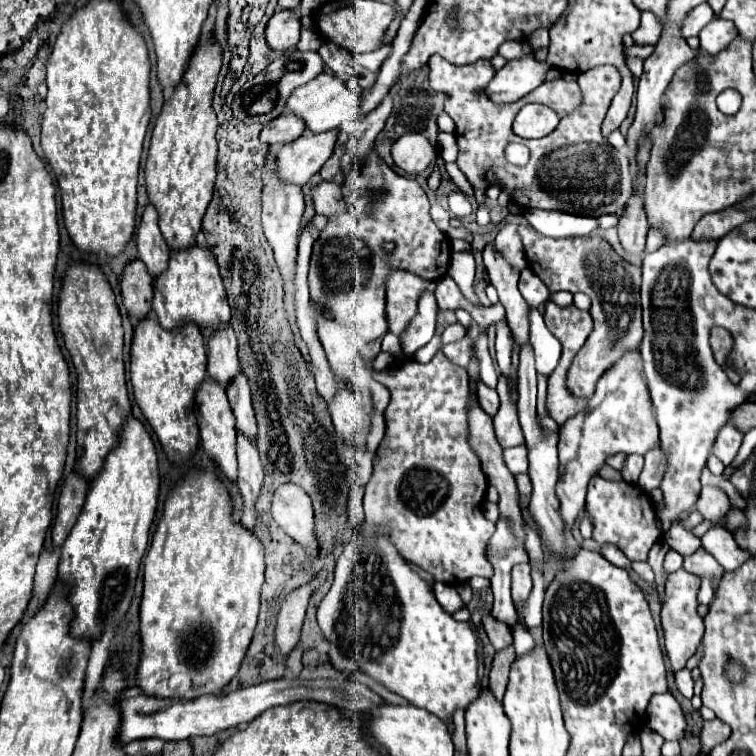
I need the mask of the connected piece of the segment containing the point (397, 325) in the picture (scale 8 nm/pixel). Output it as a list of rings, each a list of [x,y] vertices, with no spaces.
[[[390,268],[386,278],[386,318],[388,332],[398,338],[418,314],[418,300],[424,292],[434,294],[438,282],[424,280],[412,272]]]

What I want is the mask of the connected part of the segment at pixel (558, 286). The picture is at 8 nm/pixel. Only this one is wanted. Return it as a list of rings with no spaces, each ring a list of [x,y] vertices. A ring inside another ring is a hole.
[[[518,226],[518,234],[522,238],[524,244],[524,252],[526,252],[526,260],[530,264],[530,270],[548,286],[550,296],[560,292],[560,290],[578,290],[584,292],[592,298],[592,314],[594,314],[594,332],[588,338],[588,344],[584,344],[584,348],[580,350],[580,354],[576,356],[576,360],[572,362],[572,368],[568,370],[568,388],[574,396],[582,396],[582,398],[592,398],[594,390],[596,390],[596,382],[600,380],[600,376],[612,368],[626,352],[632,352],[640,346],[642,340],[642,308],[640,308],[640,268],[632,266],[632,264],[624,264],[620,260],[620,268],[614,264],[606,264],[604,252],[608,252],[608,244],[600,238],[546,238],[540,232],[536,232],[530,226]]]

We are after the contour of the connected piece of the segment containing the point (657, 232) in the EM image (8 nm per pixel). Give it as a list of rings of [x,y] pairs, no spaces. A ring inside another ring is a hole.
[[[650,228],[650,232],[648,232],[648,242],[646,242],[646,252],[654,252],[656,248],[660,248],[664,242],[668,240],[668,236],[666,236],[666,232],[662,232],[660,228]]]

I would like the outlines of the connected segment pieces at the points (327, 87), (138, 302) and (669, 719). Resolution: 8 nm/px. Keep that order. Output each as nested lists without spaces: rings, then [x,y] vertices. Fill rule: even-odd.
[[[318,74],[308,84],[302,84],[300,88],[296,88],[286,100],[286,112],[302,118],[306,124],[306,130],[314,134],[334,130],[348,120],[356,120],[358,118],[356,108],[358,108],[358,96],[348,88],[346,82],[330,74]]]
[[[134,260],[124,268],[120,290],[124,308],[132,324],[138,324],[140,320],[152,314],[152,296],[154,296],[152,276],[148,274],[140,260]]]
[[[668,692],[652,696],[646,716],[648,716],[648,728],[662,734],[664,740],[679,741],[686,731],[684,714],[674,696]]]

